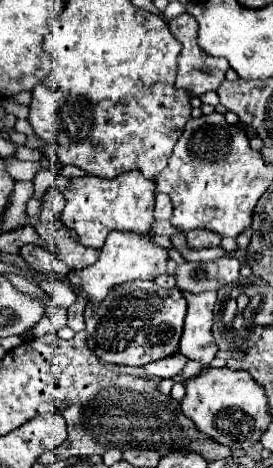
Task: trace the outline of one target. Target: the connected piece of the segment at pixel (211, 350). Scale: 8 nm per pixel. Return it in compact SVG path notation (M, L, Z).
M182 292L188 302L188 314L184 320L184 334L180 338L180 352L200 364L210 364L216 358L218 346L212 338L212 318L216 306L216 292L190 294Z

